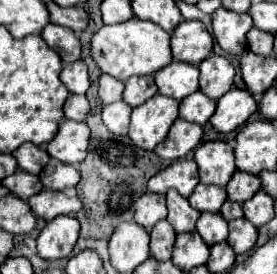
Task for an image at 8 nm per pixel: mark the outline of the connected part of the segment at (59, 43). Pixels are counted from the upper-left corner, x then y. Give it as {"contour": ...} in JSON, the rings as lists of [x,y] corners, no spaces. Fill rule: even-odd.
{"contour":[[[49,23],[41,37],[47,41],[47,45],[59,53],[59,57],[63,59],[63,63],[73,63],[81,57],[81,41],[75,37],[75,33],[67,27],[61,25],[53,25]]]}

